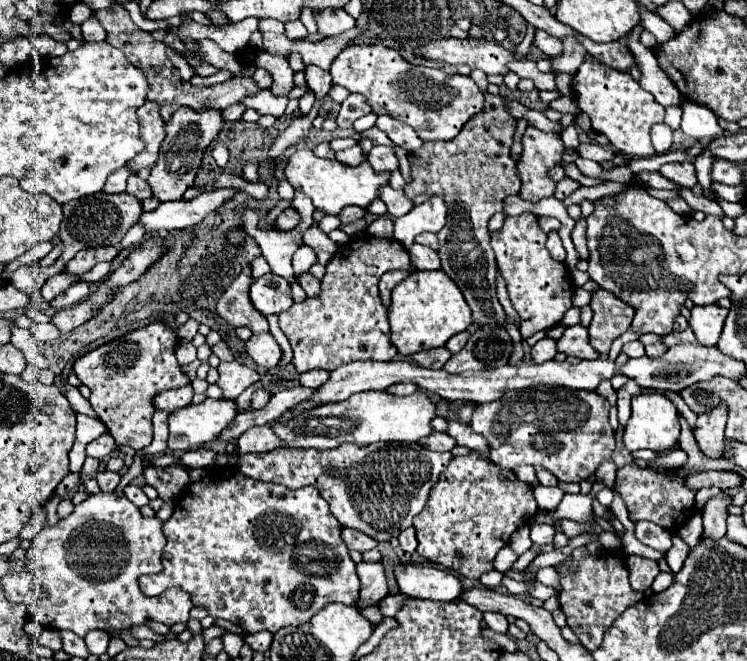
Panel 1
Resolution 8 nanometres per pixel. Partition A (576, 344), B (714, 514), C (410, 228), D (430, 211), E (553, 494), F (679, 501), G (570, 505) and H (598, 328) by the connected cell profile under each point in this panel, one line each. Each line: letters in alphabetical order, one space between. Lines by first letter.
A
B
C D
E
F
G
H

